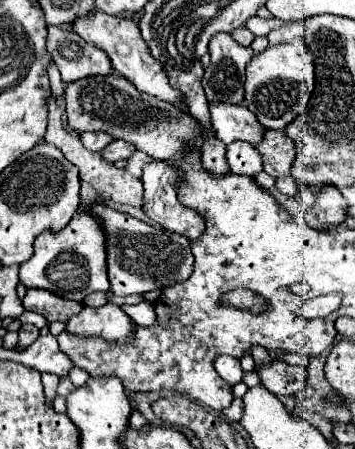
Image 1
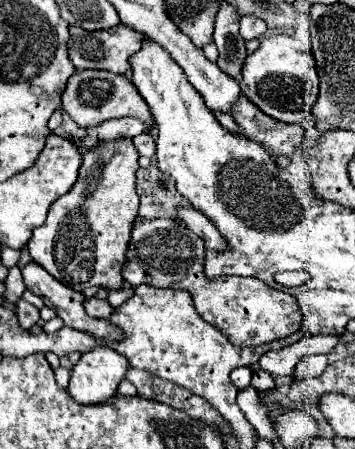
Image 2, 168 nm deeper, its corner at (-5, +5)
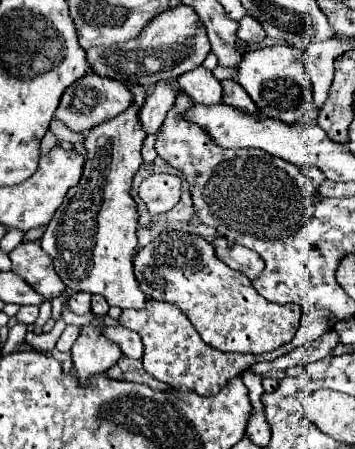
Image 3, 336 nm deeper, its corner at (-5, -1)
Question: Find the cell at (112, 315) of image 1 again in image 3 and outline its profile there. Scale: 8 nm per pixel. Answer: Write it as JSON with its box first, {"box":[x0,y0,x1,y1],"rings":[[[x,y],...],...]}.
{"box":[68,292,90,314],"rings":[[[74,292],[68,300],[68,308],[74,314],[86,314],[90,312],[90,294],[88,292]]]}

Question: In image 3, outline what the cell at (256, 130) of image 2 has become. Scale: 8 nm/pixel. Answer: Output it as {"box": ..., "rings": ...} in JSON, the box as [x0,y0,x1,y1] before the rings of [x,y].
{"box":[222,80,258,114],"rings":[[[222,80],[222,102],[228,106],[236,106],[238,110],[246,110],[250,114],[258,114],[256,104],[248,94],[244,94],[244,88],[236,80]]]}

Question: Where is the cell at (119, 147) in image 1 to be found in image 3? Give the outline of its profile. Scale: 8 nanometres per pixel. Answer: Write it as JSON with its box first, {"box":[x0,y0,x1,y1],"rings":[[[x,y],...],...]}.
{"box":[142,134,158,162],"rings":[[[154,134],[146,136],[144,146],[142,146],[142,158],[144,158],[144,162],[154,162],[154,158],[158,156],[156,150],[154,150],[154,142],[156,142],[156,136]]]}

